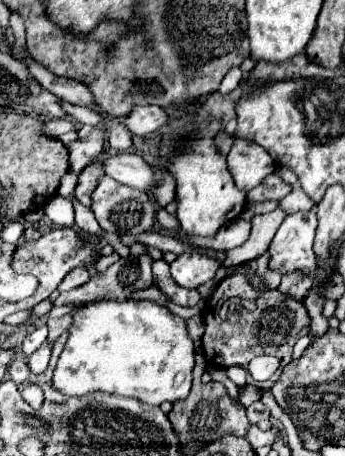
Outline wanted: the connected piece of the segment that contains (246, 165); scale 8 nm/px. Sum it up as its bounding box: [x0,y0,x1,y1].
[224,123,277,191]

